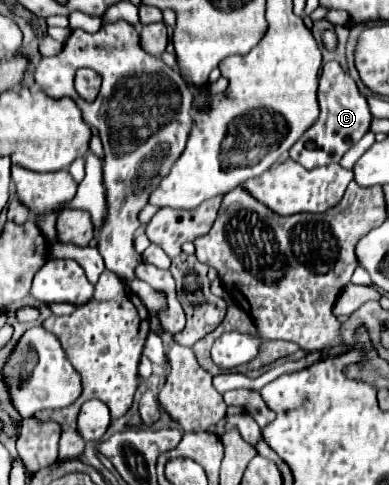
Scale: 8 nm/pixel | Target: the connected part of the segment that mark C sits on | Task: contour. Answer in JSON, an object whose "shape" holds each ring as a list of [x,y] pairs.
{"shape":[[[327,62],[323,66],[317,96],[321,106],[321,114],[317,122],[289,150],[289,156],[307,170],[327,166],[331,162],[339,162],[343,154],[367,134],[371,118],[373,118],[365,96],[361,96],[361,92],[357,90],[355,80],[337,62]]]}

